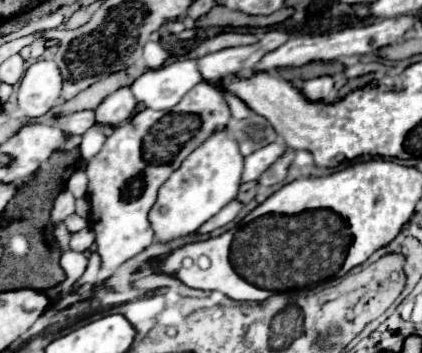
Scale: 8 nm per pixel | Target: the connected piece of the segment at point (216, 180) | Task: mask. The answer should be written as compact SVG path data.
M229 132L213 134L205 146L197 148L177 172L161 186L161 194L157 196L157 206L149 212L149 220L153 222L157 240L173 240L197 232L201 224L205 224L211 216L215 216L225 204L237 198L241 184L243 156L237 148L237 142L229 138Z

